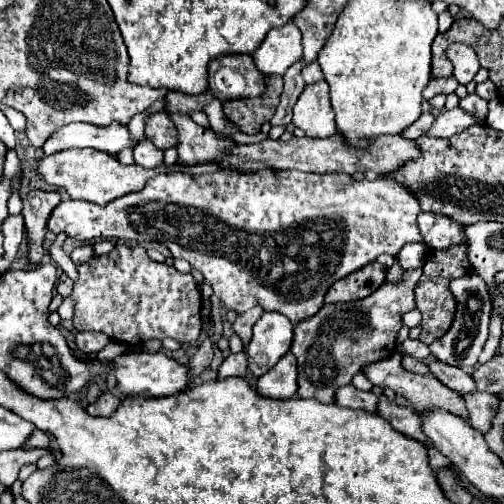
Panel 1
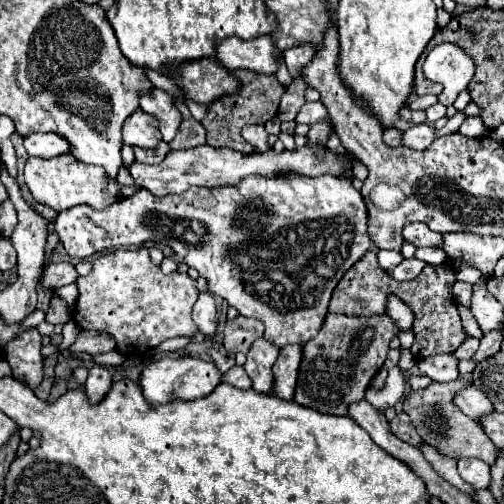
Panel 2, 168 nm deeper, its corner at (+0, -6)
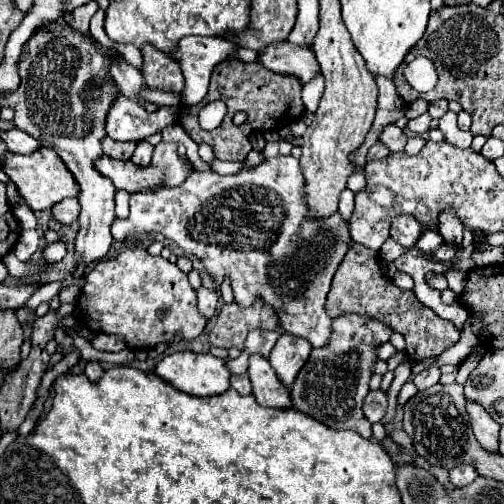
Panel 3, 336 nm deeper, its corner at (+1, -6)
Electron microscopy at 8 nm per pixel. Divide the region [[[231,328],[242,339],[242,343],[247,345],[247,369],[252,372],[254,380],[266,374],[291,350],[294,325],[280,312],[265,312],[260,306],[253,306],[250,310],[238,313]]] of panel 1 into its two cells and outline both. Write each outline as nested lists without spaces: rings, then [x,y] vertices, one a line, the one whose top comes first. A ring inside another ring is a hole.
[[[253,306],[250,310],[238,313],[236,320],[231,324],[234,333],[242,339],[242,343],[247,345],[252,339],[252,327],[261,318],[265,310],[260,306]]]
[[[263,312],[247,344],[247,369],[254,380],[266,374],[278,360],[291,350],[293,322],[280,312]]]

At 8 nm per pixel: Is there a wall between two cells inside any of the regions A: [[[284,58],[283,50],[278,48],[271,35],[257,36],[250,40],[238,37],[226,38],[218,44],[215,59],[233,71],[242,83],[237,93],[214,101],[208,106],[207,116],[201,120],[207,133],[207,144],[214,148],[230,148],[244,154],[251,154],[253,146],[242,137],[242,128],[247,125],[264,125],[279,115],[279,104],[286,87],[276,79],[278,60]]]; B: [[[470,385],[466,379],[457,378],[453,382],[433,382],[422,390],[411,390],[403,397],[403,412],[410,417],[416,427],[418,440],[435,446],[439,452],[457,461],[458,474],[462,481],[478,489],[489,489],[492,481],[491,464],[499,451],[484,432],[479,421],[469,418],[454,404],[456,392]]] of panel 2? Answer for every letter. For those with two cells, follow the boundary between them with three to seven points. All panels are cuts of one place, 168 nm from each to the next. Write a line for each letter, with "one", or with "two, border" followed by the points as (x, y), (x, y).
A: two, border (233, 71), (238, 68), (244, 68), (274, 75)
B: two, border (457, 461), (461, 457), (471, 456), (478, 457), (490, 465)

